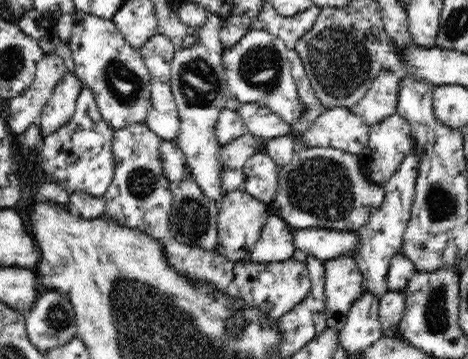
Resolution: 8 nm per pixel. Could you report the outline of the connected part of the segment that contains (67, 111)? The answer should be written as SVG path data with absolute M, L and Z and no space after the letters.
M66 73L42 110L39 127L42 137L48 137L52 132L68 123L76 112L76 100L82 90L82 82L76 74Z

